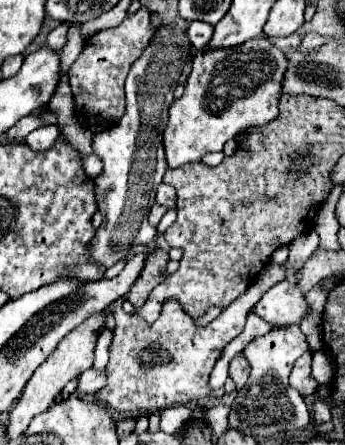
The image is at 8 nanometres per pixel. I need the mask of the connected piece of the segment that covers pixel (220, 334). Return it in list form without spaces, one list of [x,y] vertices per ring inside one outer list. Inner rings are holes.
[[[283,266],[263,268],[259,272],[259,278],[255,278],[255,282],[243,294],[243,298],[227,306],[221,312],[221,316],[215,318],[205,328],[195,326],[195,322],[189,318],[189,314],[181,308],[181,304],[175,298],[163,302],[161,316],[153,324],[143,322],[135,314],[127,314],[121,308],[123,298],[117,298],[111,304],[113,315],[108,314],[106,317],[106,328],[115,329],[115,338],[109,348],[111,358],[105,368],[107,384],[97,394],[93,394],[93,400],[107,406],[109,410],[117,410],[125,416],[135,416],[135,418],[143,414],[151,416],[153,412],[161,412],[175,404],[199,402],[209,394],[207,388],[209,374],[213,364],[219,360],[223,348],[243,332],[245,318],[253,310],[261,294],[269,290],[273,284],[281,282],[283,278],[285,278]]]

